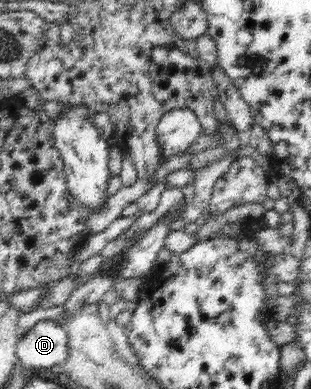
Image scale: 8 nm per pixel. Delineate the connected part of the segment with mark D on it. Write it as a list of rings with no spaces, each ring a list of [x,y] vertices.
[[[51,319],[38,321],[17,339],[18,364],[25,370],[59,368],[67,357],[67,332],[65,325]]]

